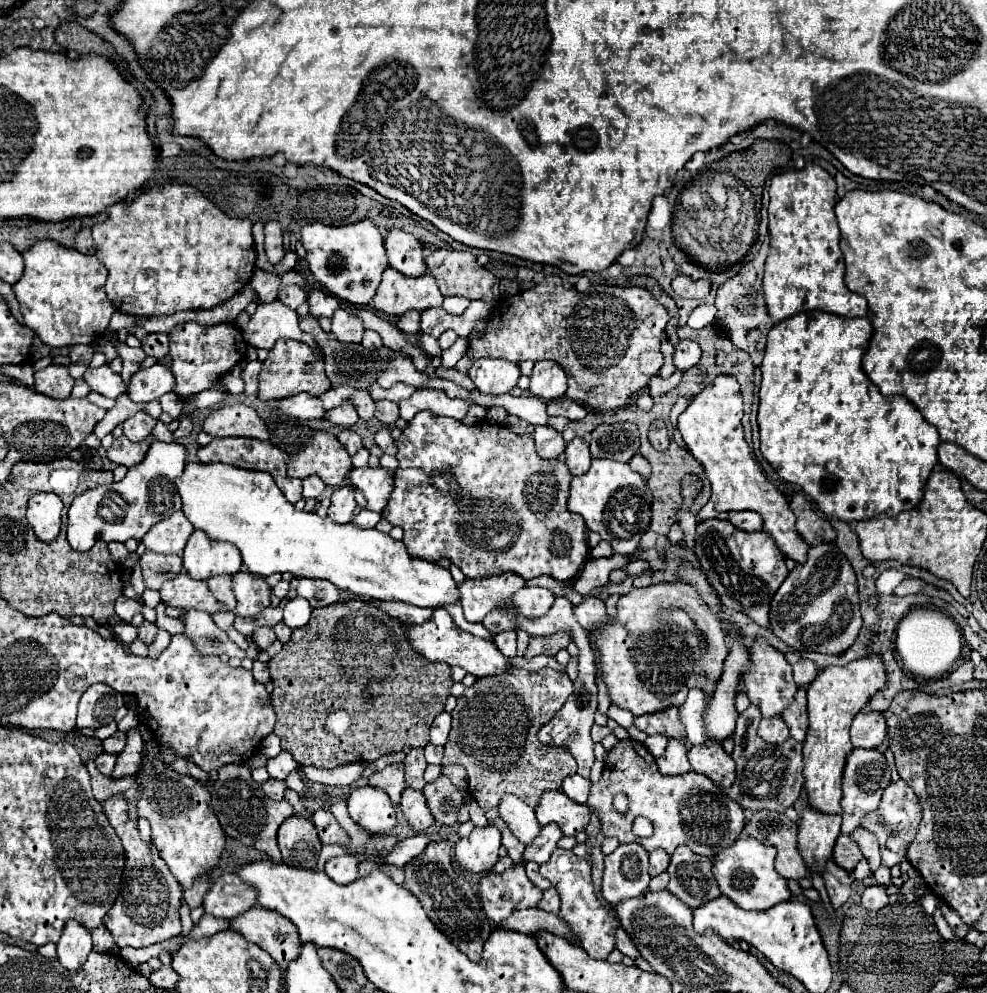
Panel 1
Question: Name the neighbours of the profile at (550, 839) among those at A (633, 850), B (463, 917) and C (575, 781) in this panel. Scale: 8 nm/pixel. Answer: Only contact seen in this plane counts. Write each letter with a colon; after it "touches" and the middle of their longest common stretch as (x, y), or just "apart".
A: apart
B: apart
C: apart

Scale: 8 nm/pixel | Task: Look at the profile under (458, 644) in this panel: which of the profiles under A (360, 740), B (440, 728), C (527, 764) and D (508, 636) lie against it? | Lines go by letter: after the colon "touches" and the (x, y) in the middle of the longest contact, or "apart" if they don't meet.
A: touches (422, 654)
B: apart
C: touches (486, 676)
D: touches (499, 649)

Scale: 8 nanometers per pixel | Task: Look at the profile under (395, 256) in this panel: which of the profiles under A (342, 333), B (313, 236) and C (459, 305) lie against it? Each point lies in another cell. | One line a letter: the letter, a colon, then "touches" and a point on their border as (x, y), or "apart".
A: apart
B: touches (385, 252)
C: apart

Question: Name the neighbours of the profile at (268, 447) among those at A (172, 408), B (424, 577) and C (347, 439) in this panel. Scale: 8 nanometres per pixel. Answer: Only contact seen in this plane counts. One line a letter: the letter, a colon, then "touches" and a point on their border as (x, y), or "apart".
A: apart
B: touches (255, 470)
C: apart

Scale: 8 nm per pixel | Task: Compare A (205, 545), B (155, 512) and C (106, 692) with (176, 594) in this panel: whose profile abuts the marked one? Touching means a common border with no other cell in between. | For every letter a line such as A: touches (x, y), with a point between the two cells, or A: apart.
A: touches (193, 577)
B: apart
C: apart

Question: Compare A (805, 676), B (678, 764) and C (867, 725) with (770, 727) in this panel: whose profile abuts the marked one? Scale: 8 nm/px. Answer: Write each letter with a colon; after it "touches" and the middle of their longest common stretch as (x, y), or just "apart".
A: apart
B: apart
C: apart

